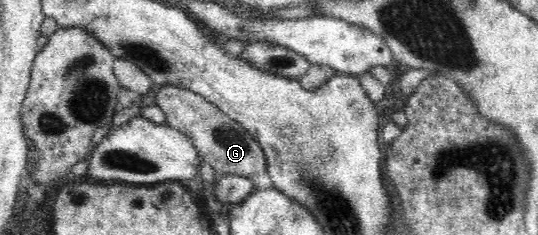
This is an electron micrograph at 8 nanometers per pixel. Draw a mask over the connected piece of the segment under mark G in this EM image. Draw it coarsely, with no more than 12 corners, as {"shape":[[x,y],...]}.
{"shape":[[153,92],[216,176],[267,171],[261,145],[199,93]]}

